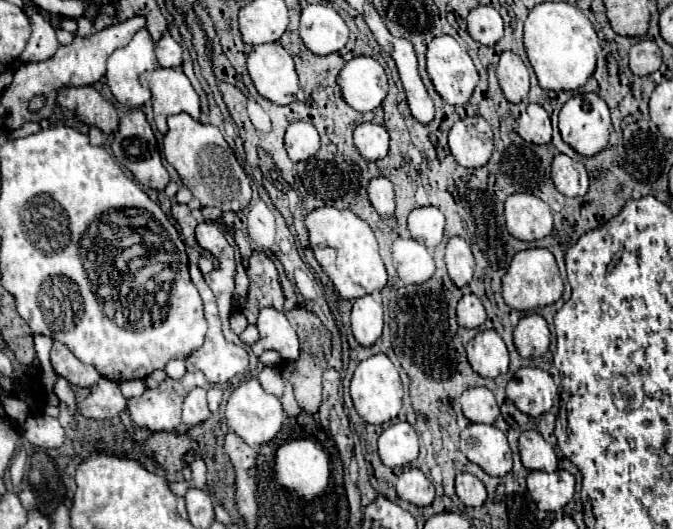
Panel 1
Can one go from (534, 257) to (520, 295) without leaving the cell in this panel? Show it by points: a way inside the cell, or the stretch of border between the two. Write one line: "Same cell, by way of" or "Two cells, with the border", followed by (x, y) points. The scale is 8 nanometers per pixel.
Same cell, by way of (529, 292)

